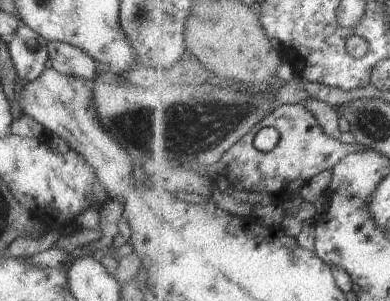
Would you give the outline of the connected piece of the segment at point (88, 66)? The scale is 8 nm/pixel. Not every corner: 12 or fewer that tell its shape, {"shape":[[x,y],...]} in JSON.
{"shape":[[49,41],[52,69],[83,81],[99,68],[81,49]]}

